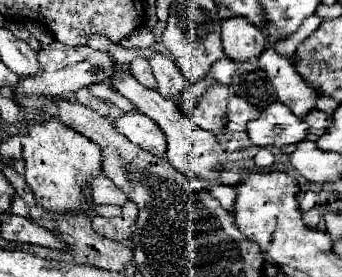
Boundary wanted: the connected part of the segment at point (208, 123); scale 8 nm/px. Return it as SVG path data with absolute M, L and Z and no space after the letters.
M214 84L204 92L198 104L192 108L192 120L210 132L222 132L226 124L226 100L230 96L230 88L224 84Z

